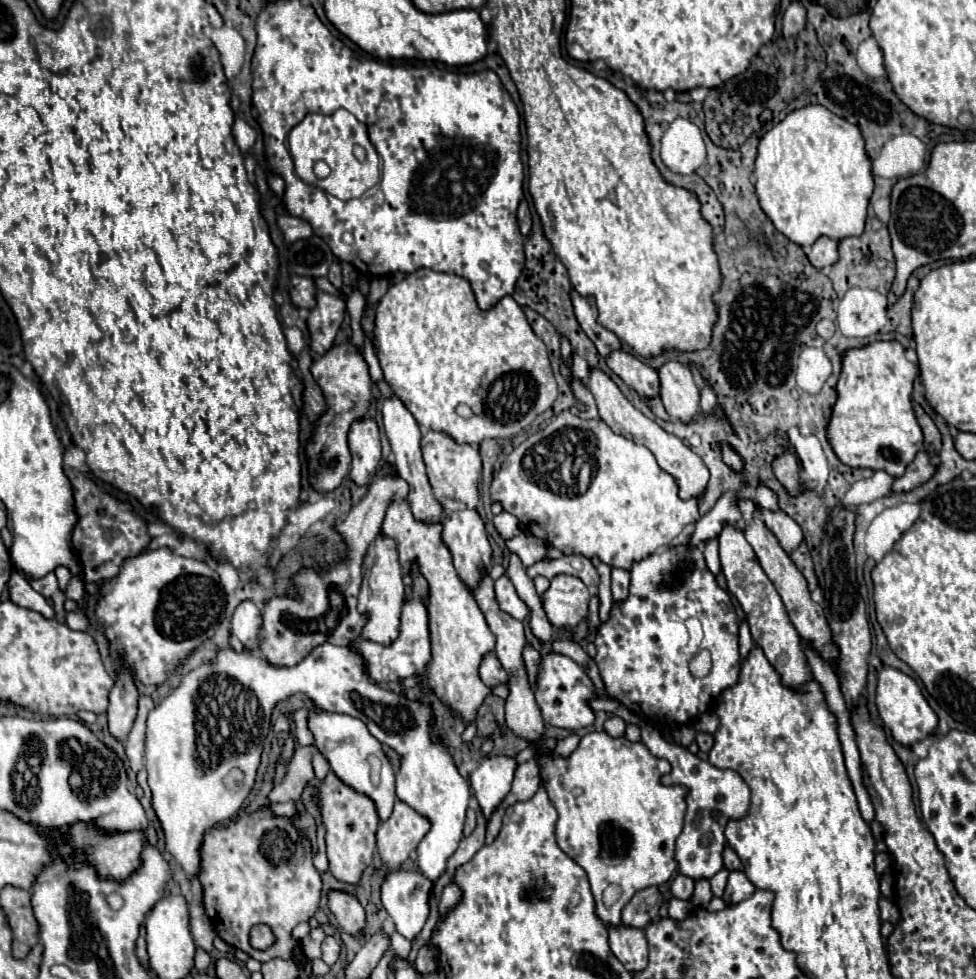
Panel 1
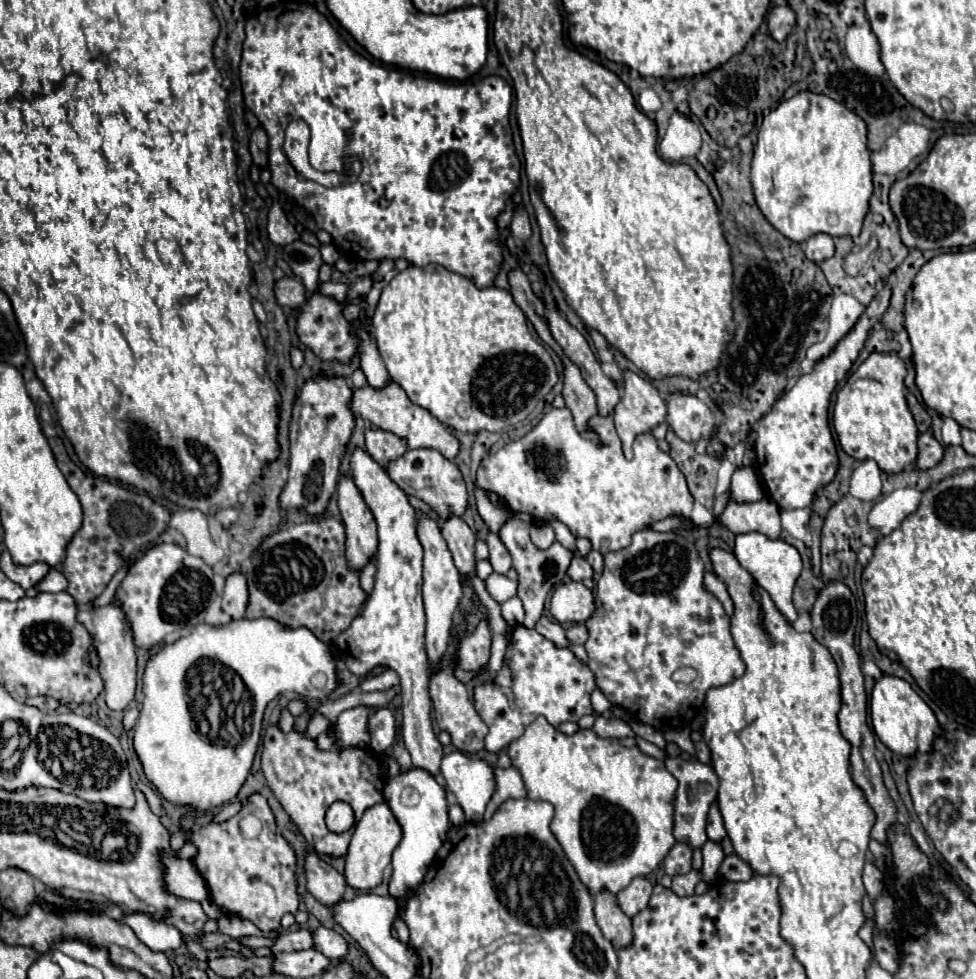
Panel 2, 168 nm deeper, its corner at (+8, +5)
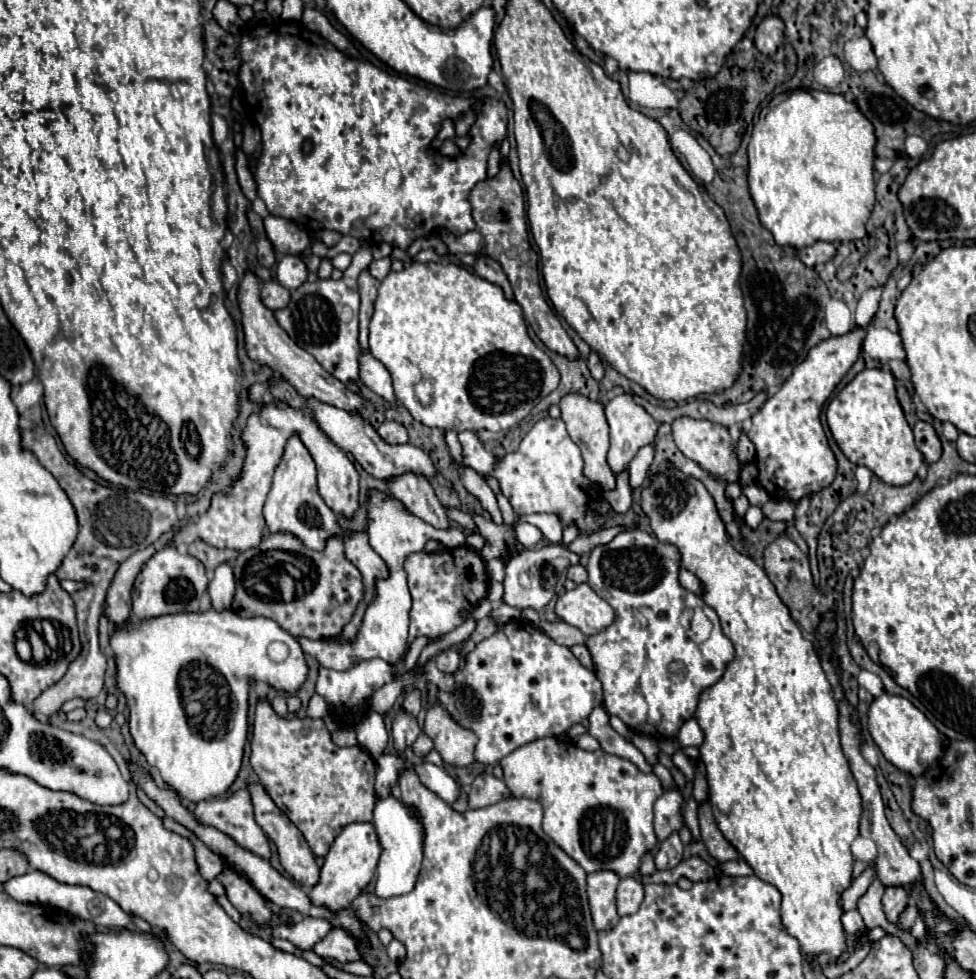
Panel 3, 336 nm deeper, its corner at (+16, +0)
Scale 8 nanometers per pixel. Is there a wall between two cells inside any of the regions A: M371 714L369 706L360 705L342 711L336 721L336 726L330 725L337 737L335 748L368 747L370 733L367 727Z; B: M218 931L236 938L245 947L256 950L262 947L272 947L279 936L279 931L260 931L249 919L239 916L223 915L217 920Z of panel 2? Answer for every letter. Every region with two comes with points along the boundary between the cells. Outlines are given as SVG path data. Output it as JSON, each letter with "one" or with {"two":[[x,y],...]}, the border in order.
{"A":"one","B":{"two":[[237,939],[244,935],[263,936],[274,939]]}}

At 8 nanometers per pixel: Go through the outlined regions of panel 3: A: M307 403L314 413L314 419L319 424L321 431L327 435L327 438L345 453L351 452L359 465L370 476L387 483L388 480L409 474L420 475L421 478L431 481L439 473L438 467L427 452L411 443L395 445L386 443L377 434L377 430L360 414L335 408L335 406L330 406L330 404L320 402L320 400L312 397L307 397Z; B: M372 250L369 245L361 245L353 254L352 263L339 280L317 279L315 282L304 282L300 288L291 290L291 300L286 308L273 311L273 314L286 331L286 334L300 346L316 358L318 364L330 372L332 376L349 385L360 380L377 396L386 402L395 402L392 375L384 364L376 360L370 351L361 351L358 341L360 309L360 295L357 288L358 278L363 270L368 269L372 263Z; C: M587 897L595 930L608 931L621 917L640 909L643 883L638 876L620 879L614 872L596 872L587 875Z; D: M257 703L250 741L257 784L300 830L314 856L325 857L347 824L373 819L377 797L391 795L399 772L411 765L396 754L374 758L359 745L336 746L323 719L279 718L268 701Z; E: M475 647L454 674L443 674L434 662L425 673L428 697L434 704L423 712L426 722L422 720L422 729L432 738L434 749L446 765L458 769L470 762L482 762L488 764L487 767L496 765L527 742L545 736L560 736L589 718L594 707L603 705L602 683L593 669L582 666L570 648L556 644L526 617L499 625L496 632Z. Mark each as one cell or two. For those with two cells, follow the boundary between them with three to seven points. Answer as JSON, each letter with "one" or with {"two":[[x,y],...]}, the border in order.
{"A":"one","B":{"two":[[361,351],[358,354],[359,379]]},"C":{"two":[[620,879],[615,890],[615,906],[617,913],[621,916]]},"D":{"two":[[376,758],[374,761],[374,790],[377,796]]},"E":{"two":[[434,704],[438,702],[461,725],[473,732],[476,737],[474,747],[475,761]]}}

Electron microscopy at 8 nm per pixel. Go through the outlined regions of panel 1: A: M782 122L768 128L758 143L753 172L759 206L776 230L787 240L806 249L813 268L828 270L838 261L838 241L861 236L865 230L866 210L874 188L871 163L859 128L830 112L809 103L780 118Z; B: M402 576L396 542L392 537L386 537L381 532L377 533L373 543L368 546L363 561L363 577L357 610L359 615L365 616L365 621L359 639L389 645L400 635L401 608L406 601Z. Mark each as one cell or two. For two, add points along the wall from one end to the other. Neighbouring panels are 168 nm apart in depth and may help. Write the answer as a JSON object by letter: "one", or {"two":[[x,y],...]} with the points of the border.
{"A":{"two":[[837,241],[826,235],[821,235],[805,248]]},"B":"one"}

